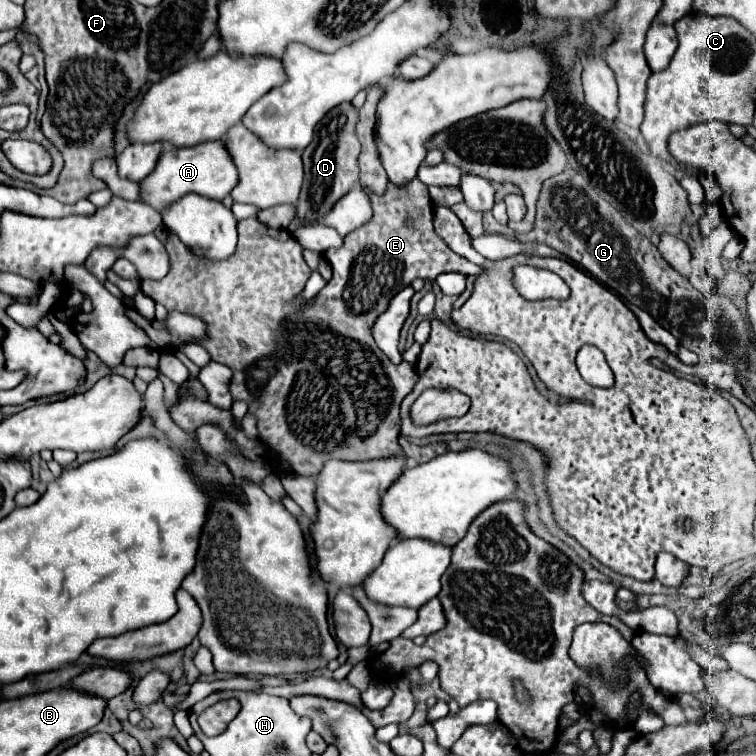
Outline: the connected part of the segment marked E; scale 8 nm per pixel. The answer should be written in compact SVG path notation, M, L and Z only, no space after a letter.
M414 179L408 185L408 191L404 191L404 187L392 187L392 183L388 185L388 191L380 197L380 195L372 195L372 209L374 209L374 217L368 221L368 225L358 227L356 231L348 233L344 237L344 245L340 249L328 249L324 255L328 259L328 263L332 265L332 279L326 283L326 287L312 299L300 299L298 295L304 291L304 283L308 281L308 269L306 263L302 259L302 245L296 241L296 237L290 231L284 229L270 229L266 225L262 225L256 219L244 219L238 221L238 245L234 255L230 255L224 261L208 261L208 259L200 259L196 257L180 239L178 235L174 235L172 231L168 233L166 239L166 251L170 255L170 263L172 269L170 273L160 279L160 281L152 281L152 279L144 279L142 281L142 291L152 297L154 301L162 303L168 311L182 311L182 313L190 313L196 315L200 319L204 319L208 323L208 331L210 331L210 339L206 339L202 345L208 349L208 353L212 355L214 361L220 361L222 365L230 367L234 373L234 379L230 383L230 393L234 399L246 401L248 403L248 411L252 415L258 417L258 433L260 439L272 449L272 453L278 453L282 457L286 457L294 471L300 475L318 475L322 471L322 465L328 459L342 459L342 461L368 461L368 459L380 459L380 457L392 457L392 455L400 455L400 445L398 445L398 435L400 435L400 403L404 399L404 395L408 395L408 391L412 391L414 383L416 383L416 371L414 367L406 367L406 363L394 365L386 359L386 355L378 349L378 345L374 343L372 337L372 325L376 323L376 319L386 311L392 295L400 293L404 287L408 287L414 279L424 279L424 281L434 281L438 275L442 273L464 273L464 275L480 275L484 269L480 265L474 265L472 261L460 257L458 253L454 253L434 231L432 227L432 203L430 203L430 195L424 183L420 183L420 179Z

